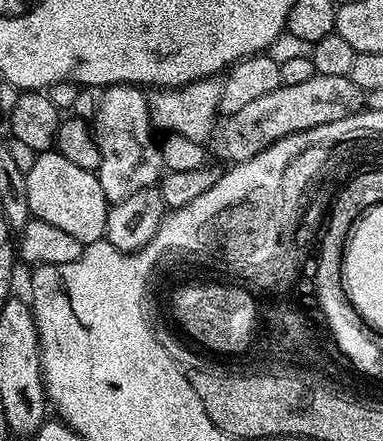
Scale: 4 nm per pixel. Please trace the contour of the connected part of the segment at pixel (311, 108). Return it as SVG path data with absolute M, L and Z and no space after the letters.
M316 74L303 84L280 84L272 93L257 97L240 112L226 118L226 125L221 129L225 151L232 158L232 162L248 160L258 152L266 151L269 145L285 136L354 115L362 110L364 94L359 86L354 85L349 75Z

